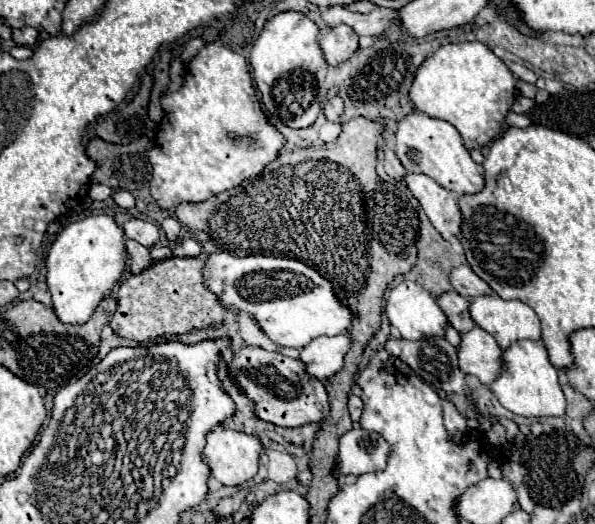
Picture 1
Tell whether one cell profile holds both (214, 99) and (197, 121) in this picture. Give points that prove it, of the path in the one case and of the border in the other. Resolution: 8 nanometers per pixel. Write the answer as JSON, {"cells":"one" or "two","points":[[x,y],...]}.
{"cells":"one","points":[[205,111]]}

